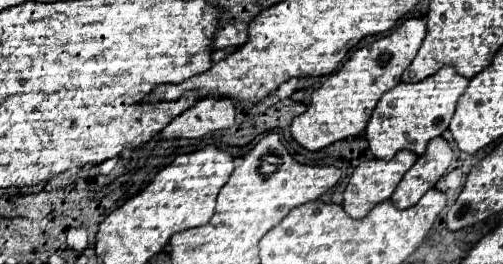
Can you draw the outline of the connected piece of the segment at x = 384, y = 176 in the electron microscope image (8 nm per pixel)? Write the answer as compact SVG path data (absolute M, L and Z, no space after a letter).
M397 152L389 162L385 162L385 160L369 160L369 162L357 166L353 176L350 177L347 190L345 190L345 202L343 202L345 212L351 218L363 218L379 202L389 200L393 190L395 190L395 186L399 184L403 174L415 164L415 160L417 160L417 156L413 152Z

